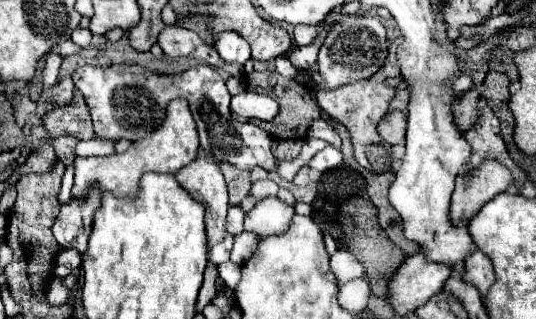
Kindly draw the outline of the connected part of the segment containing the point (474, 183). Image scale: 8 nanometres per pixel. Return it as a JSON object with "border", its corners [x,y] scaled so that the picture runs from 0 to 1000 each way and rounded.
{"border":[[[909,498],[882,549],[871,542],[868,555],[853,555],[841,624],[841,687],[849,699],[864,680],[879,687],[897,643],[905,643],[927,605],[946,599],[953,580],[953,542],[931,505]]]}

